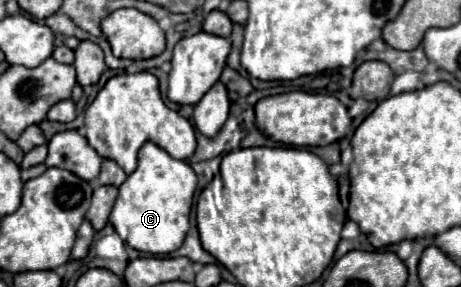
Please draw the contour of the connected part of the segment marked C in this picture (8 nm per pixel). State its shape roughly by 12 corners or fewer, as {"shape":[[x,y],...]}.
{"shape":[[146,142],[110,224],[170,254],[189,230],[196,174]]}

